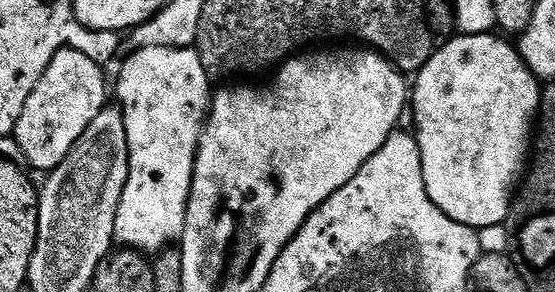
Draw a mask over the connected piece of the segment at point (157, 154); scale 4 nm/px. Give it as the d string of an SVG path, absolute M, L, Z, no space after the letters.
M144 47L125 59L127 61L118 73L117 104L124 107L130 148L130 175L118 208L114 239L119 246L137 249L143 255L157 255L171 243L181 242L186 229L186 205L190 202L192 191L194 157L198 154L202 126L210 111L212 77L206 72L194 47Z

